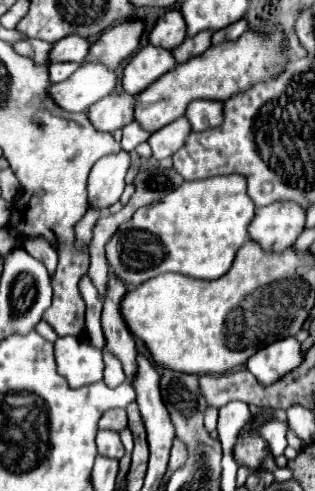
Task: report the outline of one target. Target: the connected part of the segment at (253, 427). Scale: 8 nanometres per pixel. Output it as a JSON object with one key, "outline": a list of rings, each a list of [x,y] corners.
{"outline":[[[266,410],[262,414],[252,414],[250,422],[242,426],[242,430],[236,436],[236,442],[232,446],[232,456],[238,466],[246,466],[248,470],[258,470],[264,458],[270,454],[270,448],[266,440],[258,434],[258,430],[272,422],[274,416],[268,414]]]}

